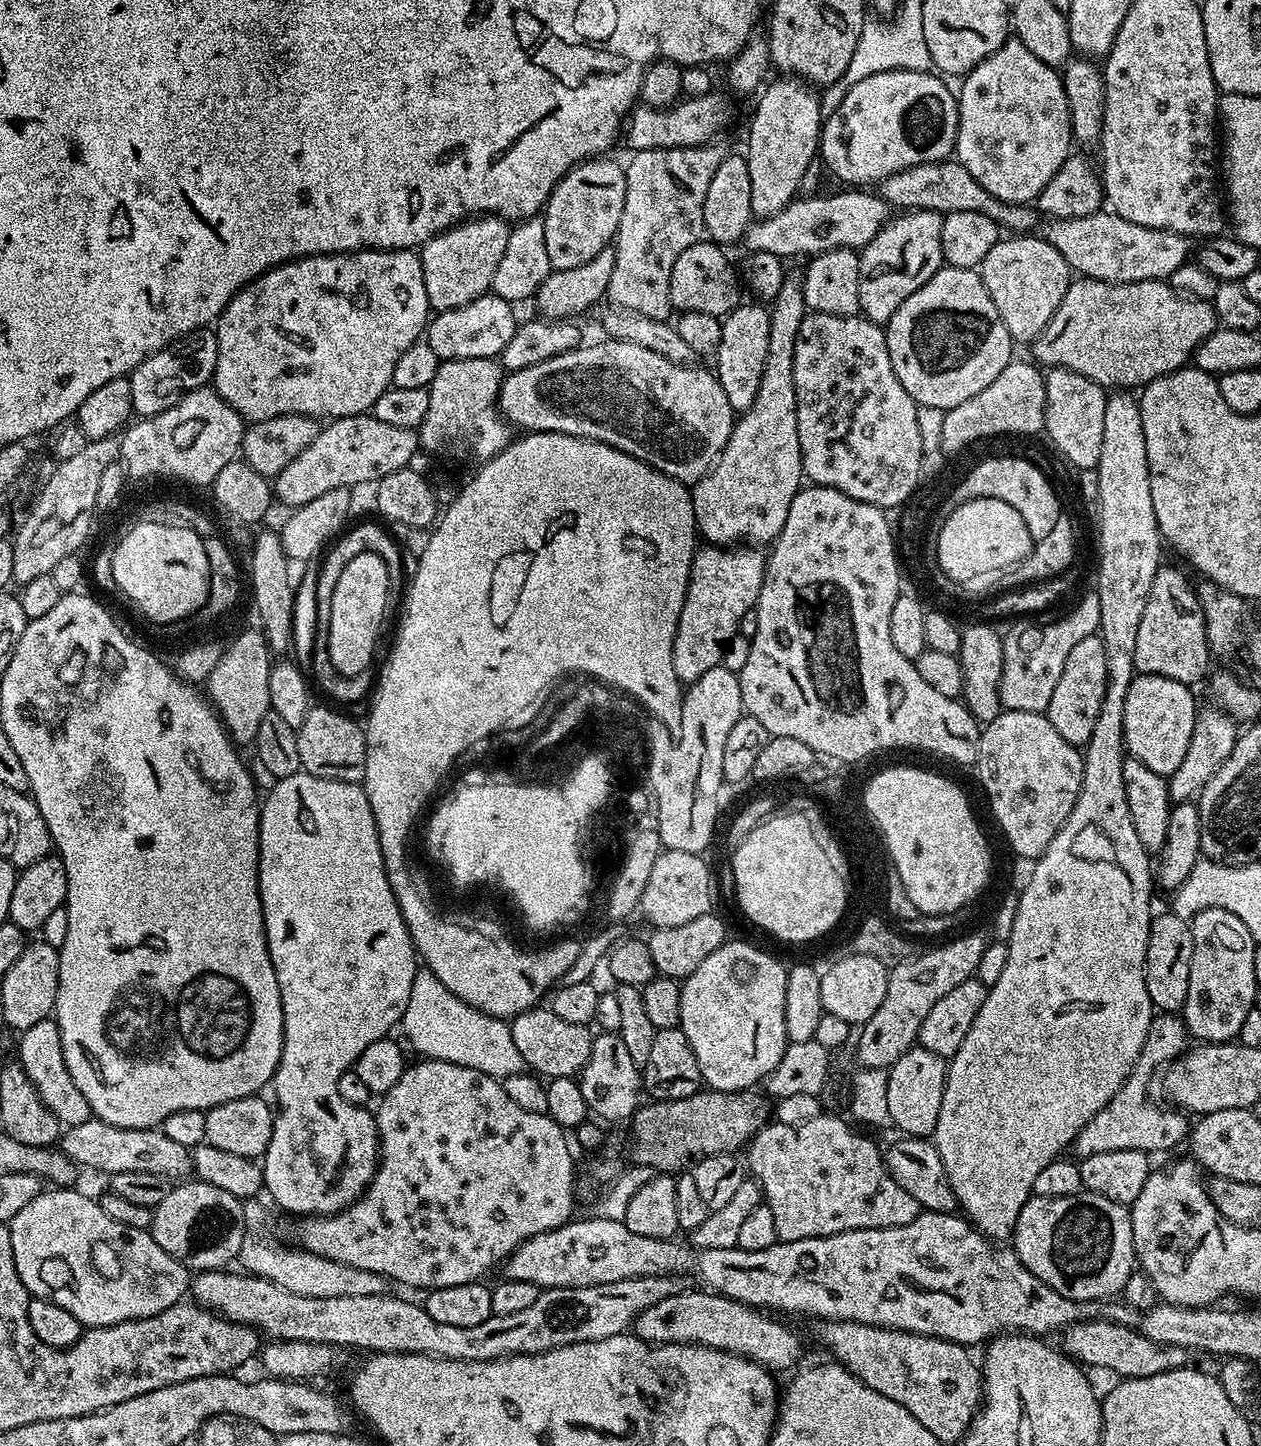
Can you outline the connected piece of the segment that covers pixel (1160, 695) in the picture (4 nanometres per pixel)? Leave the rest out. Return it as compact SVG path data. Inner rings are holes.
M1137 674L1127 684L1128 689L1124 692L1124 744L1128 747L1127 755L1142 762L1142 766L1150 766L1154 774L1170 778L1190 747L1190 734L1194 734L1198 703L1192 697L1193 689L1182 682L1174 682L1174 678L1162 678L1158 674Z

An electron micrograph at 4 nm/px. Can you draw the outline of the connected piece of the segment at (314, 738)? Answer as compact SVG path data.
M309 707L306 714L306 722L296 729L296 741L298 742L298 762L301 769L309 772L312 776L326 778L327 780L337 780L338 782L350 782L351 784L360 784L366 774L366 732L356 720L351 720L347 716L347 711L338 710L335 712L332 708Z

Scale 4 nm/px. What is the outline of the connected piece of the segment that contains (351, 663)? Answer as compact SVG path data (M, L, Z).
M360 556L348 564L348 572L339 576L331 585L332 601L328 604L328 653L334 670L344 675L362 674L373 666L372 654L376 638L381 635L379 627L381 608L384 606L384 567L376 556Z

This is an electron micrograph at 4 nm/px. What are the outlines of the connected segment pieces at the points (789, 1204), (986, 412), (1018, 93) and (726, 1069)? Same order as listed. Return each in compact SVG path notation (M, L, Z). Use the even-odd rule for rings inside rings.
M812 1116L801 1124L769 1122L747 1144L746 1168L760 1185L763 1203L774 1214L777 1241L906 1226L920 1216L920 1203L888 1173L881 1145L855 1132L860 1130L845 1120Z
M1013 359L1011 364L974 398L966 398L958 406L944 413L946 423L942 426L942 449L945 453L960 452L975 440L987 436L1000 436L1003 432L1040 432L1044 428L1046 410L1045 373L1035 363Z
M1009 38L990 58L963 77L961 84L964 85L958 88L960 122L955 159L994 198L1004 203L1031 205L1042 190L1046 190L1046 182L1058 174L1062 162L1070 155L1071 148L1068 147L1074 144L1072 119L1061 73L1034 58L1020 40Z
M729 939L718 950L714 950L714 954L710 954L710 958L706 958L706 962L702 962L702 966L698 966L698 970L694 970L694 974L690 974L688 979L683 981L680 993L682 994L682 1014L680 1015L680 1028L686 1034L690 1046L694 1050L694 1058L698 1058L698 1070L702 1074L704 1084L708 1088L713 1088L719 1092L743 1092L752 1090L757 1087L756 1083L763 1081L774 1070L774 1066L778 1066L778 1062L782 1062L782 1054L787 1050L789 1042L786 1034L786 978L788 977L788 968L780 965L774 957L768 952L763 952L760 948L755 948L752 944L747 944L744 940Z

